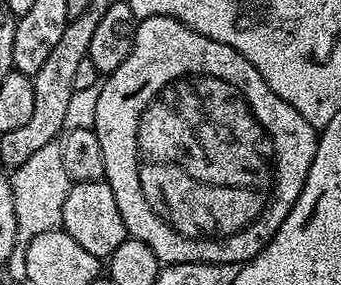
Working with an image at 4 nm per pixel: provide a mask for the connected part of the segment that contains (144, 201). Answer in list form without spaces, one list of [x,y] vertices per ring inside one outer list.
[[[151,16],[150,18],[140,19],[135,32],[133,47],[127,56],[127,60],[123,60],[123,64],[119,64],[119,68],[115,68],[115,72],[108,74],[100,85],[101,91],[99,92],[92,129],[96,130],[99,136],[99,148],[103,148],[104,181],[108,182],[111,192],[115,192],[115,204],[119,204],[119,216],[123,216],[123,224],[128,237],[143,240],[143,244],[147,244],[147,248],[151,248],[151,252],[155,252],[155,256],[162,264],[175,262],[235,262],[244,264],[256,259],[257,255],[262,253],[266,246],[270,245],[275,232],[281,229],[283,223],[287,221],[291,208],[296,206],[299,200],[299,192],[305,188],[307,172],[311,172],[315,160],[315,152],[319,141],[318,131],[314,130],[311,124],[307,124],[307,120],[303,120],[303,116],[299,116],[299,112],[295,108],[291,108],[291,104],[287,104],[287,100],[279,100],[279,96],[275,96],[275,92],[271,92],[271,88],[267,88],[267,80],[263,80],[263,76],[259,76],[259,72],[251,64],[251,60],[247,60],[247,56],[239,56],[239,52],[235,52],[235,48],[231,48],[227,44],[219,44],[219,40],[211,40],[207,36],[187,28],[187,24],[183,24],[171,16]]]

